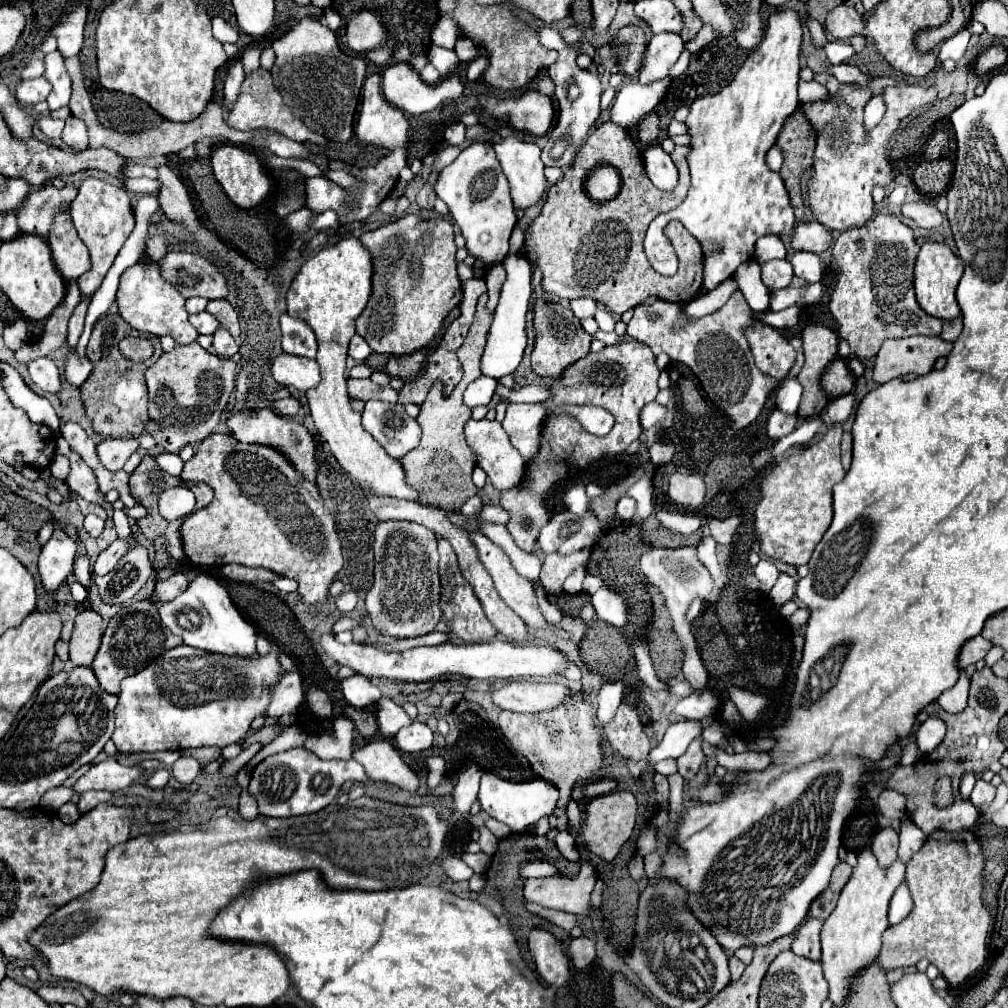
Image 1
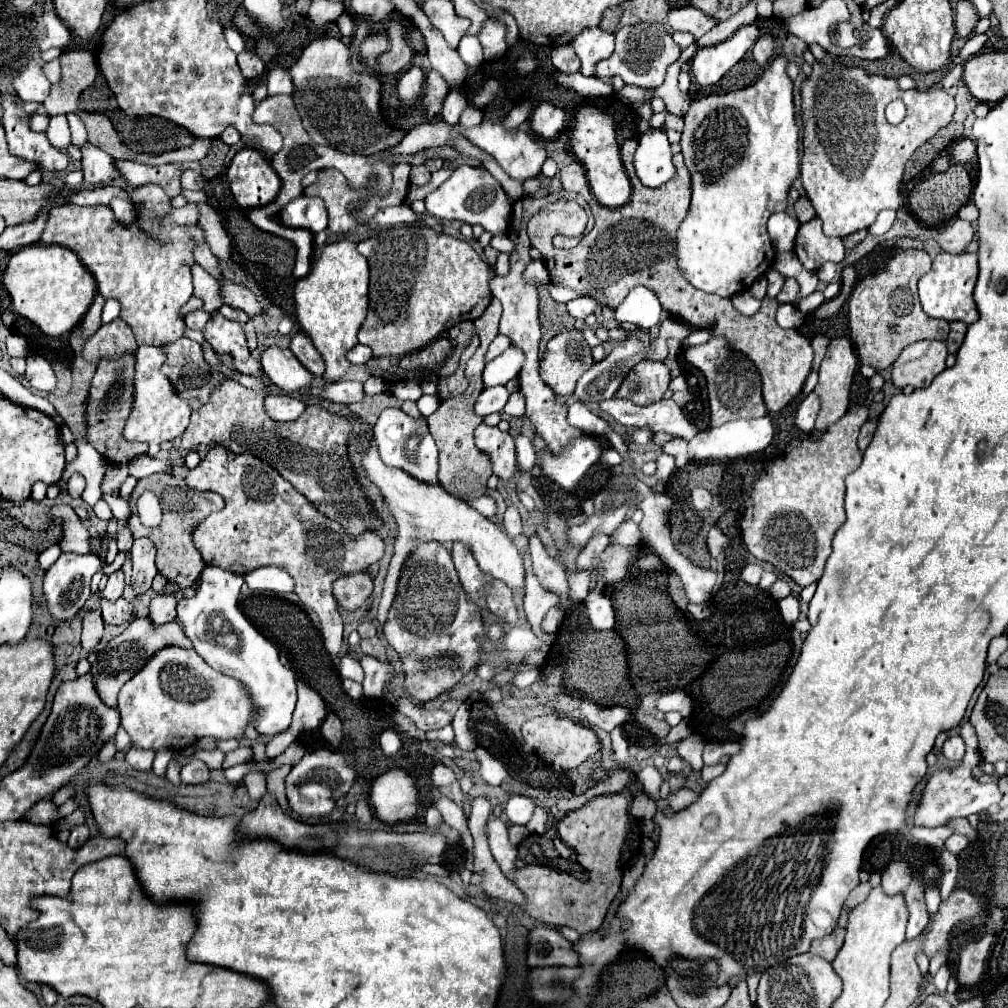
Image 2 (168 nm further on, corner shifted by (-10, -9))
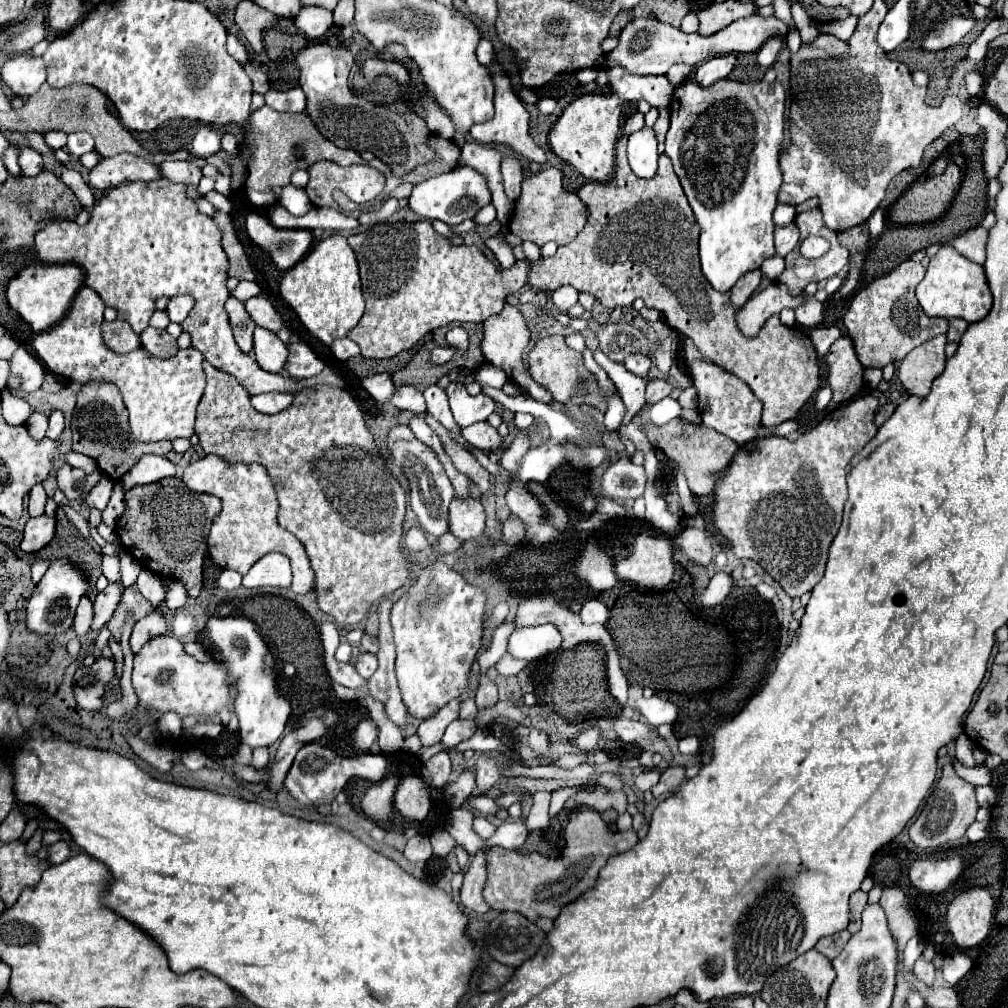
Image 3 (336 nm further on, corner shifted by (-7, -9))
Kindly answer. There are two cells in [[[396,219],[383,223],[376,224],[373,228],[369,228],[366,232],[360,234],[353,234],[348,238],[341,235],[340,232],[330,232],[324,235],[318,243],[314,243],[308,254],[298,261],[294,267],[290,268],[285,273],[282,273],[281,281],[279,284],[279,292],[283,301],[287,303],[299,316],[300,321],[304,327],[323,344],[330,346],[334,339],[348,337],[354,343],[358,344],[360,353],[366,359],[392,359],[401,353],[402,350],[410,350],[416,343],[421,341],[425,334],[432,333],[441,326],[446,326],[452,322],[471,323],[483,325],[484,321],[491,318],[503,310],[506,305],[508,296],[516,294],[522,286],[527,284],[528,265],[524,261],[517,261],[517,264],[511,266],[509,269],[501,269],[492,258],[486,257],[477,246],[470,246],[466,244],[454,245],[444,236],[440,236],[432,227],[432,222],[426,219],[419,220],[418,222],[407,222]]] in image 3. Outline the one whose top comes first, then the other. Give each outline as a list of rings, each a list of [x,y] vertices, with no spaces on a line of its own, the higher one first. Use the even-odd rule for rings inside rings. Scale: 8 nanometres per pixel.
[[[396,219],[376,224],[366,232],[348,236],[359,267],[361,290],[365,311],[355,328],[347,337],[358,344],[360,353],[366,359],[392,359],[402,350],[410,350],[425,334],[452,322],[483,325],[484,321],[503,310],[508,296],[516,294],[527,284],[528,265],[524,261],[509,269],[501,269],[492,258],[486,257],[477,246],[454,245],[440,236],[426,219],[407,222]]]
[[[330,232],[324,235],[318,243],[314,243],[308,254],[298,261],[294,267],[282,273],[279,292],[283,301],[287,303],[299,316],[304,327],[323,344],[330,346],[334,339],[347,337],[348,332],[356,327],[365,311],[365,301],[361,290],[359,267],[352,247],[347,238],[340,232]]]

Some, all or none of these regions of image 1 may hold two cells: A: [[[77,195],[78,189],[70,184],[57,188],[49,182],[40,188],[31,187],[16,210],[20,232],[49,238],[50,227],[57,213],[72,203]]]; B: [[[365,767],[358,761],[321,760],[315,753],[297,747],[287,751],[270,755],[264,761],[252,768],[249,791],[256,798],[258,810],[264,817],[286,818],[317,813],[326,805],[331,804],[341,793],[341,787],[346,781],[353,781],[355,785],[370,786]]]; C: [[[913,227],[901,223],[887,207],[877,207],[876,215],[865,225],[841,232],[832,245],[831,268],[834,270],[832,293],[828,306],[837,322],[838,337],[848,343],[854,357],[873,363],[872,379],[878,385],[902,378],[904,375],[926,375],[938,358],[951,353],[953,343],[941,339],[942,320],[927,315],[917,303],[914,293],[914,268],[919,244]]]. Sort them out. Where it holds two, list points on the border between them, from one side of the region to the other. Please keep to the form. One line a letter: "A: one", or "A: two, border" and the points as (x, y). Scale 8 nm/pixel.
A: one
B: one
C: two, border (939, 336), (912, 334), (910, 336), (890, 337), (880, 346), (872, 361)

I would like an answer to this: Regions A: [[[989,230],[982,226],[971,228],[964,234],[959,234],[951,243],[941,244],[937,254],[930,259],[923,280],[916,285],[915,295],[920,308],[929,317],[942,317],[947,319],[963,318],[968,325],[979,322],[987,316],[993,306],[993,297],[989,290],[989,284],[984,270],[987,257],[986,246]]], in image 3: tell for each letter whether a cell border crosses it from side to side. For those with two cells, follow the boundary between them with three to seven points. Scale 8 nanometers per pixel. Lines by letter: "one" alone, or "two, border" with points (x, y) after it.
A: two, border (951, 242), (951, 245), (962, 254), (982, 265)

